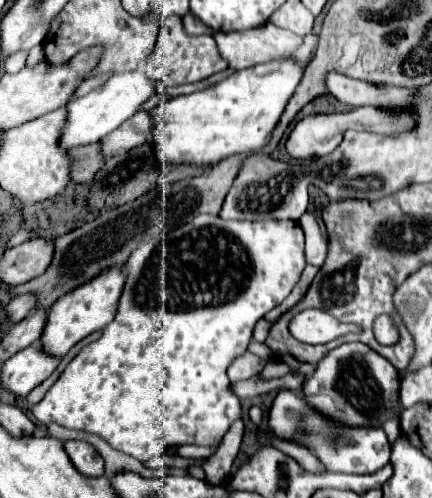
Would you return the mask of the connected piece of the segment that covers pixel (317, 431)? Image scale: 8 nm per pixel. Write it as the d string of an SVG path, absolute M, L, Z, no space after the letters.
M278 391L268 413L268 429L276 439L294 441L310 449L322 461L326 471L368 475L390 461L390 445L380 427L340 427L340 431L332 431L332 423L328 423L324 415L316 415L316 411L304 403L302 391Z

